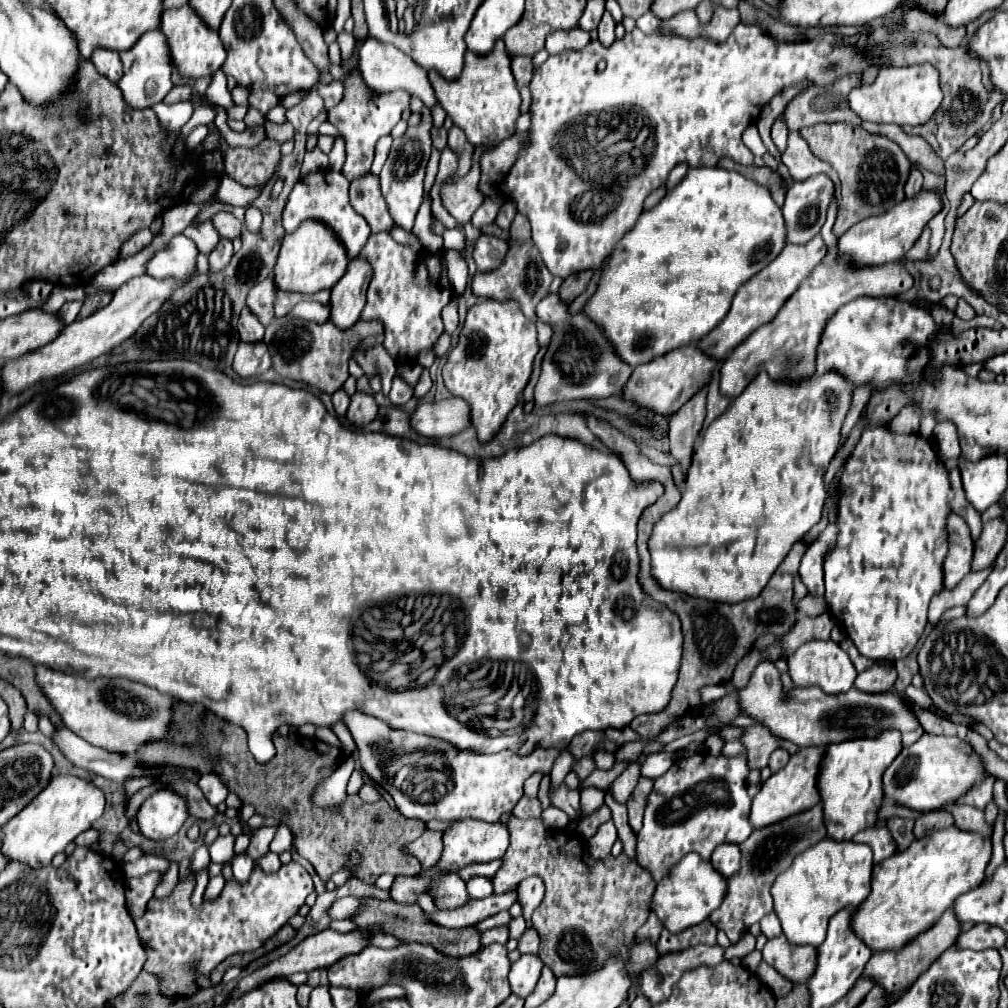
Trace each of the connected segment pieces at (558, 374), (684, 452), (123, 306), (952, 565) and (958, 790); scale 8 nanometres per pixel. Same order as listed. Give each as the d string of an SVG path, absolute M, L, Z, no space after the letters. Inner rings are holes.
M547 294L537 304L537 320L553 326L555 334L541 362L541 376L535 386L535 404L547 406L553 402L581 400L581 398L609 398L621 396L625 382L629 380L633 368L625 364L601 334L601 328L591 322L583 312L573 318L567 312L567 304L559 300L557 294Z
M701 390L685 406L681 406L671 418L669 454L673 454L673 458L679 462L683 476L691 466L695 442L705 420L705 396L707 396L707 390Z
M139 276L139 278L125 282L121 288L115 290L113 300L105 308L97 310L93 316L89 316L85 320L75 320L73 324L69 324L57 336L55 342L51 342L51 344L47 344L47 346L43 346L35 352L29 352L29 354L25 354L17 360L5 362L5 366L1 370L3 388L9 394L19 394L19 392L23 392L25 388L29 388L37 382L61 376L63 372L75 370L75 368L83 366L85 362L91 362L91 360L99 358L101 354L111 352L121 342L131 338L139 330L141 322L145 322L145 318L149 318L149 314L155 314L173 296L173 292L177 288L181 288L185 282L187 280L183 280L179 284L175 278L155 280L151 276Z
M949 514L949 554L945 556L945 588L955 588L957 582L969 574L971 556L973 556L973 540L965 520L957 514Z
M923 734L913 746L905 746L901 754L883 774L883 798L893 800L899 806L907 806L915 812L937 810L955 802L969 788L979 784L987 772L983 770L979 756L969 744L955 736Z

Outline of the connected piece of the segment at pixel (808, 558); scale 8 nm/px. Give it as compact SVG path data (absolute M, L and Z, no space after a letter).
M829 524L823 534L807 548L803 554L801 566L799 566L799 576L803 584L807 586L809 594L813 596L823 596L825 586L823 586L823 562L825 554L829 554L829 546L833 546L833 538L837 538L837 526Z

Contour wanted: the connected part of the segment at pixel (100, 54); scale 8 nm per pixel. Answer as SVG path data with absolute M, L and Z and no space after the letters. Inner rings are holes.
M95 50L91 56L93 66L97 68L97 72L105 78L109 78L111 82L119 82L121 80L121 58L117 52L113 50Z

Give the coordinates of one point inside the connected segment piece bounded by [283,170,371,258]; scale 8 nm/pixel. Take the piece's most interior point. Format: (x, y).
(324, 196)

